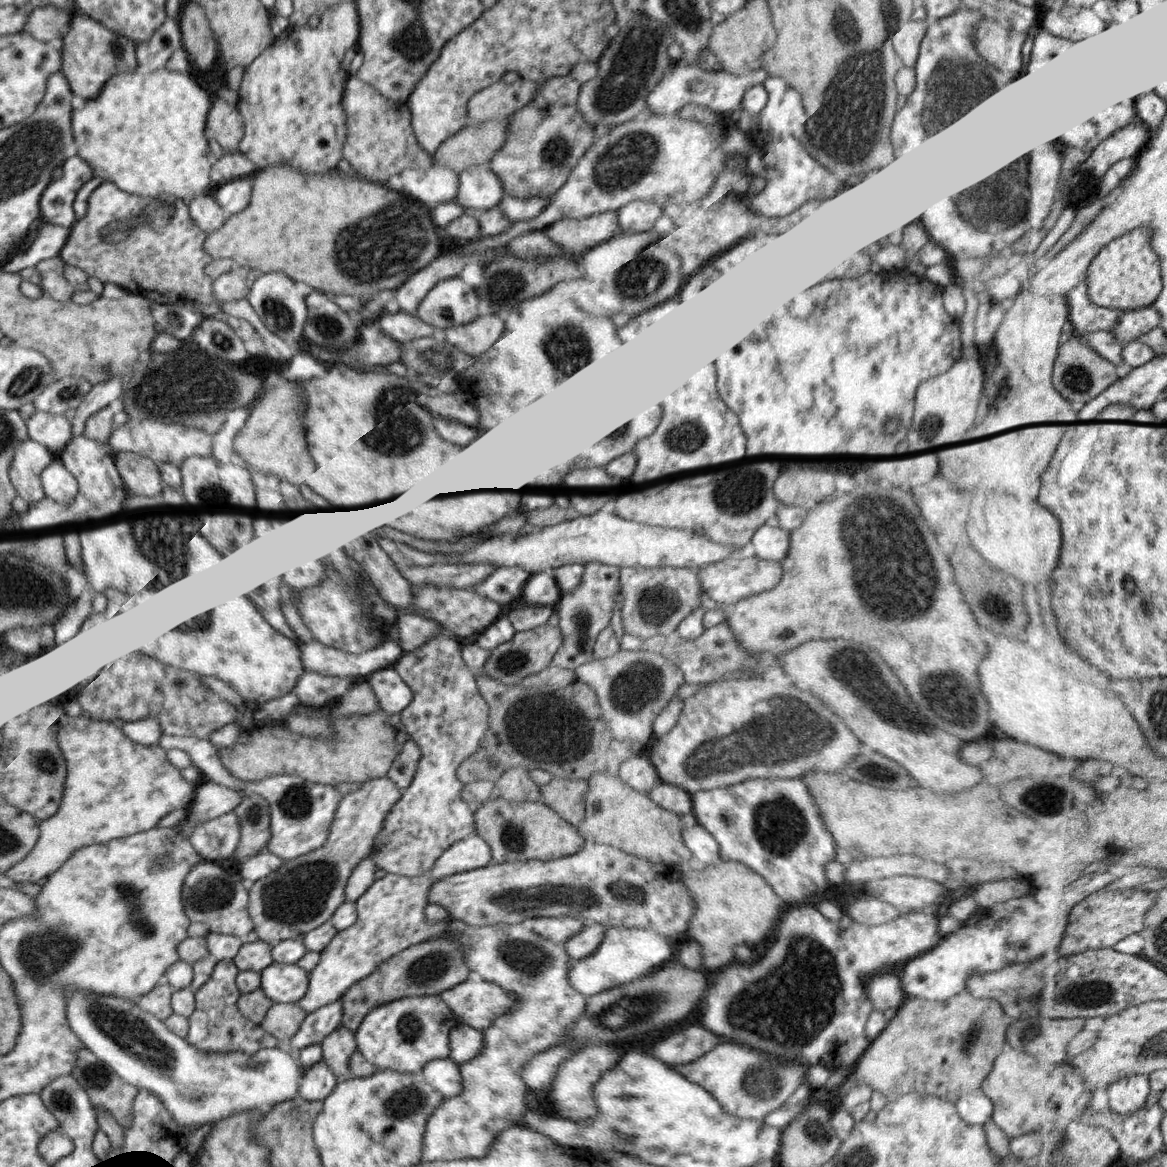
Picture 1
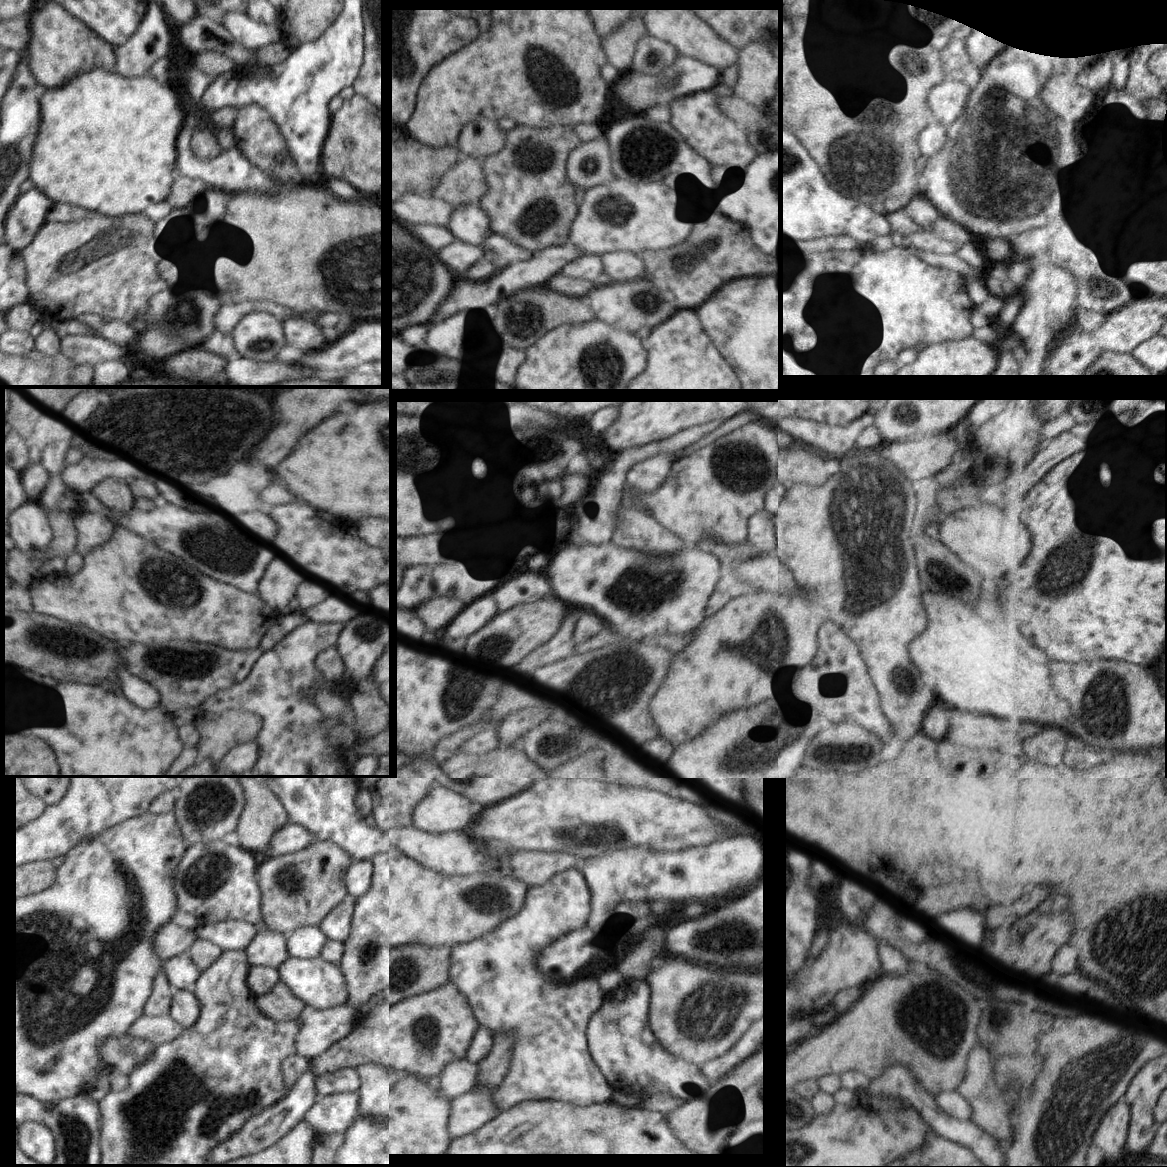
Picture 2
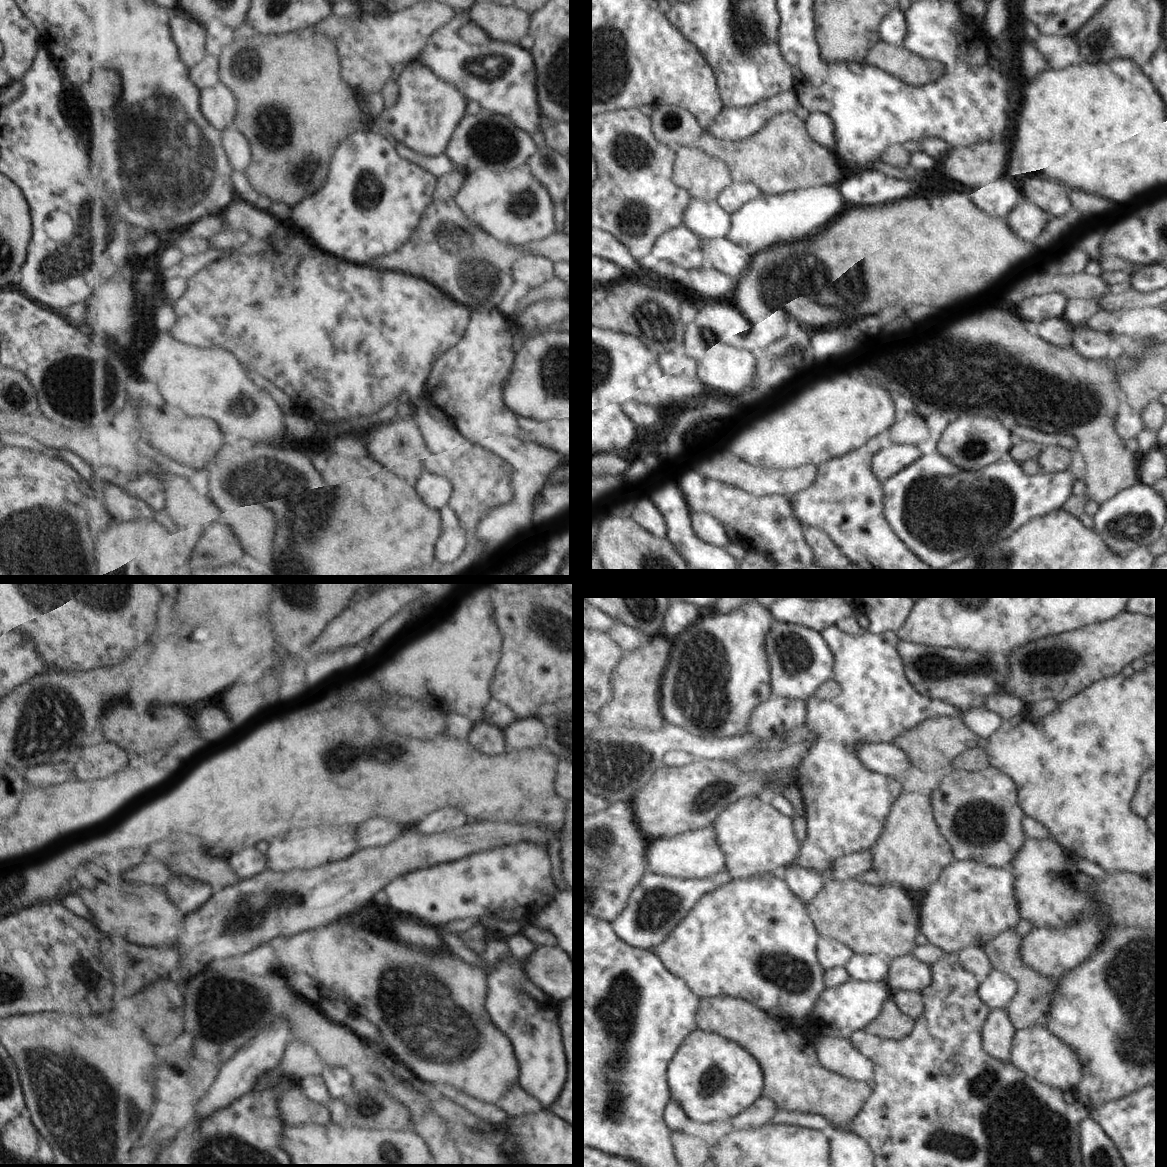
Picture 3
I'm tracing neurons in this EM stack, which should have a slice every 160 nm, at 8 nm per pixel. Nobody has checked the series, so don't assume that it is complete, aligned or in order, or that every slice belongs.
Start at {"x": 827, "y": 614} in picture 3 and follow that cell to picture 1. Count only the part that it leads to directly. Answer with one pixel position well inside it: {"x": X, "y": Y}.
{"x": 320, "y": 660}

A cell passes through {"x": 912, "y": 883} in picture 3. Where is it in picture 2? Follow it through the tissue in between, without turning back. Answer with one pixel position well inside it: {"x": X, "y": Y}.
{"x": 262, "y": 816}

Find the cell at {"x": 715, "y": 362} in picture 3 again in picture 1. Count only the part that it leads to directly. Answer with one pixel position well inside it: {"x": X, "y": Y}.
{"x": 483, "y": 331}

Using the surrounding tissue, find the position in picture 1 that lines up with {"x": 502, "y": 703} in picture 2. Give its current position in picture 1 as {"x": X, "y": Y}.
{"x": 514, "y": 747}

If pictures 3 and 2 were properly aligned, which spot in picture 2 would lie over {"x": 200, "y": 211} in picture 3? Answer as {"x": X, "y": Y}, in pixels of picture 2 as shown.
{"x": 951, "y": 212}

